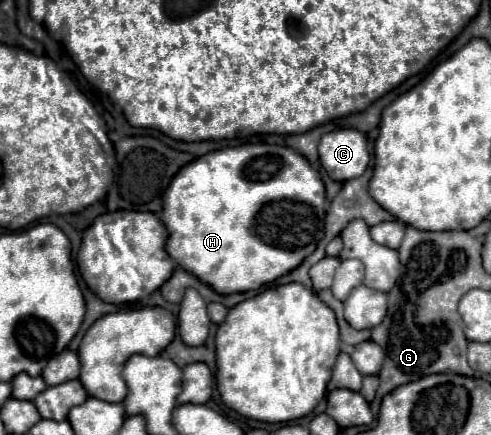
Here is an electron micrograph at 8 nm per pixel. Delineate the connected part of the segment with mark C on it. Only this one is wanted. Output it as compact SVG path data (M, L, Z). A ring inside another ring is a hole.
M353 128L329 132L319 142L319 158L333 180L345 182L357 178L369 164L367 140Z

